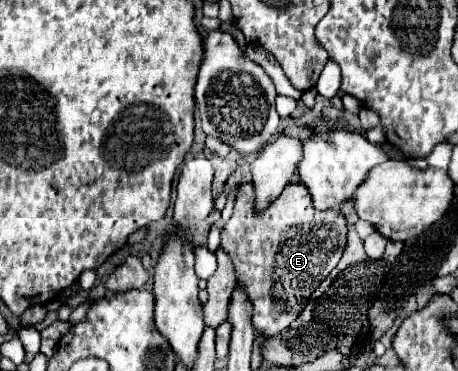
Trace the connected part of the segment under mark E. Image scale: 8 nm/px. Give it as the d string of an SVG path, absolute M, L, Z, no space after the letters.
M290 183L282 195L262 213L254 213L252 207L248 207L240 221L238 221L238 241L236 247L232 245L232 219L226 221L226 225L220 231L220 247L228 253L228 257L234 263L236 269L236 279L240 289L248 295L248 301L252 303L252 325L256 333L262 337L274 337L282 333L284 329L290 327L290 323L302 313L306 307L310 295L316 291L316 287L328 277L328 273L338 265L342 259L342 253L346 249L346 233L348 233L348 223L344 215L336 209L326 209L318 211L312 205L312 195L304 185L300 183Z

